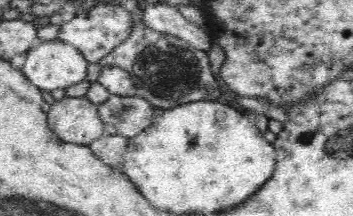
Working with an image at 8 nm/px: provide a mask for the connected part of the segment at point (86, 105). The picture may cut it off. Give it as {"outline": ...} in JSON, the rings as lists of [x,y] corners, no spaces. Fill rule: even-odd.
{"outline":[[[85,96],[55,100],[48,113],[48,123],[65,143],[90,146],[104,135],[98,105]]]}

